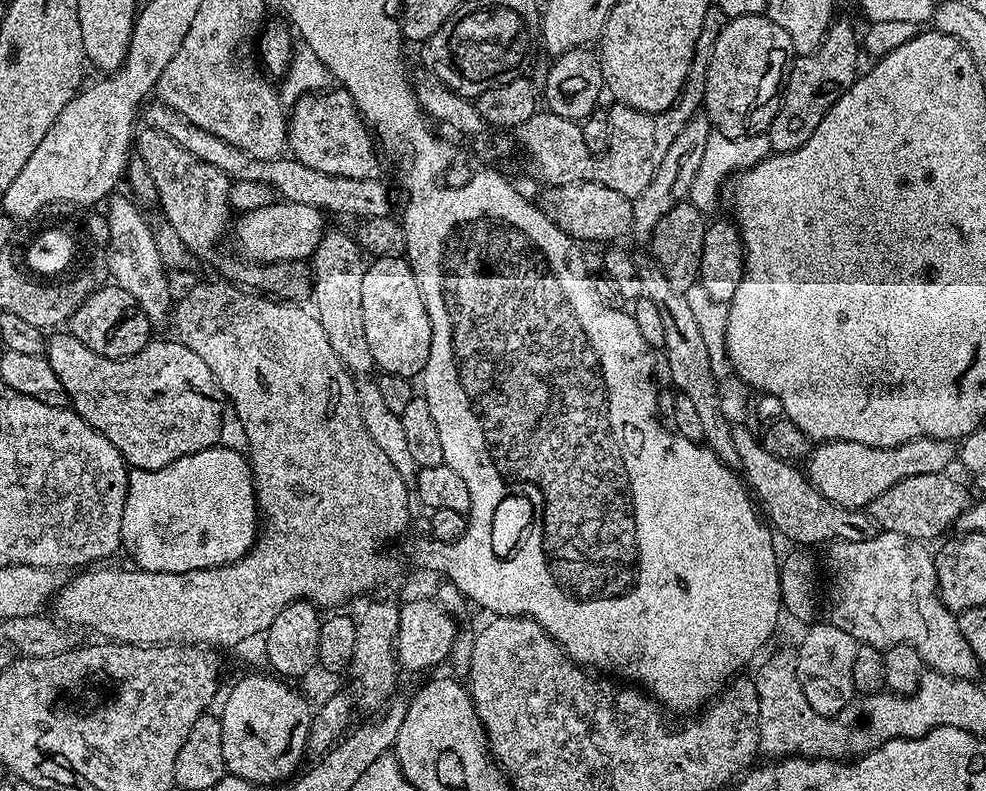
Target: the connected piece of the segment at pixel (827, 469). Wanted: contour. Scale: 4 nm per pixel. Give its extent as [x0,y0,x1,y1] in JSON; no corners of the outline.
[806,440,954,510]

